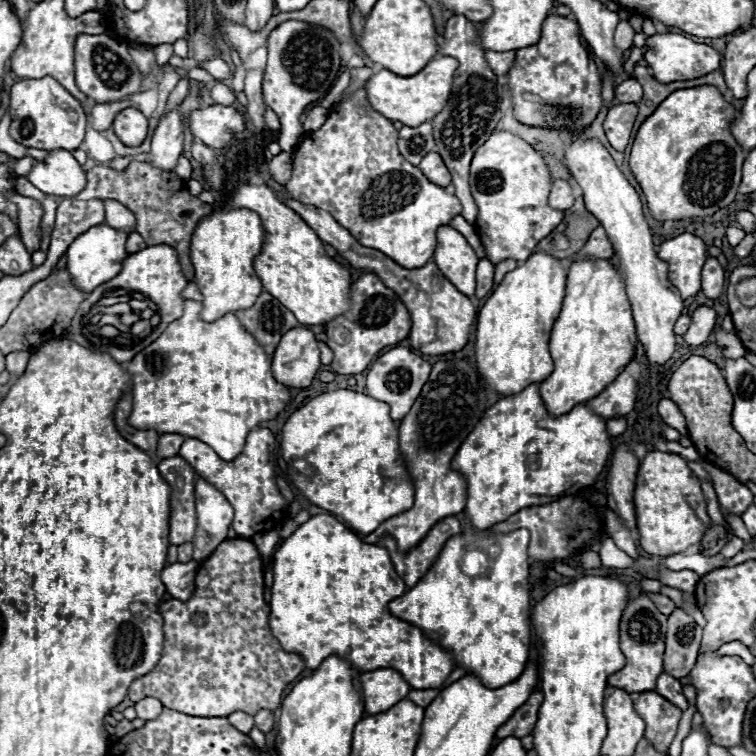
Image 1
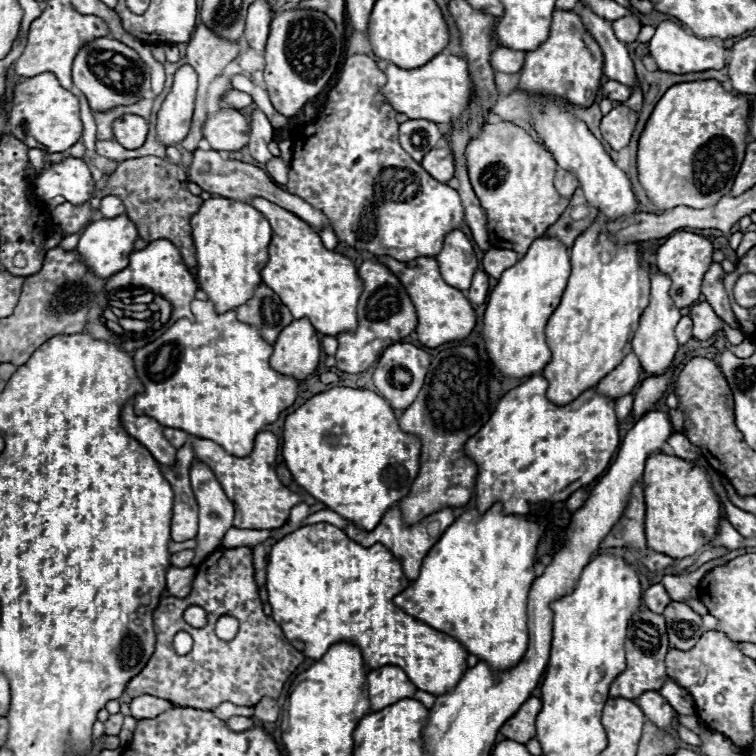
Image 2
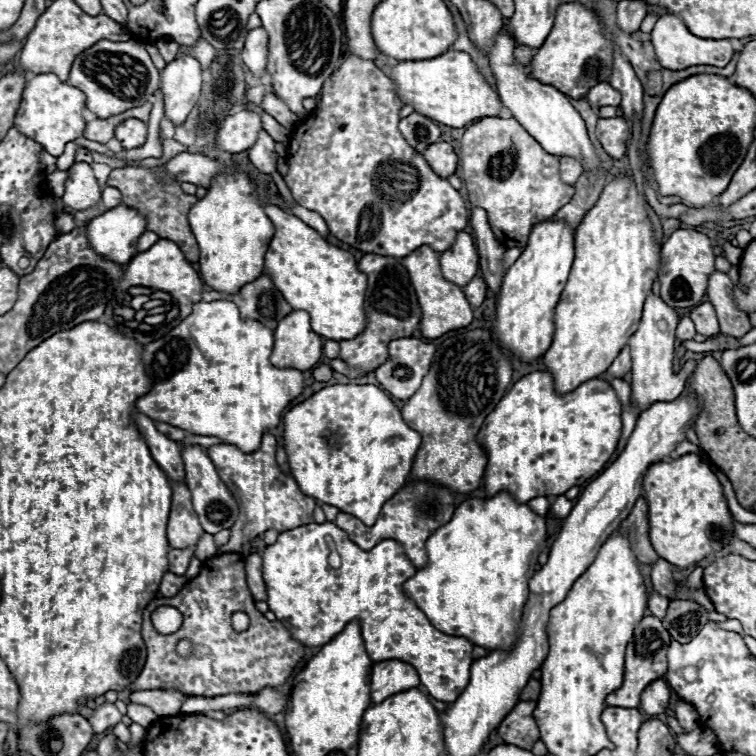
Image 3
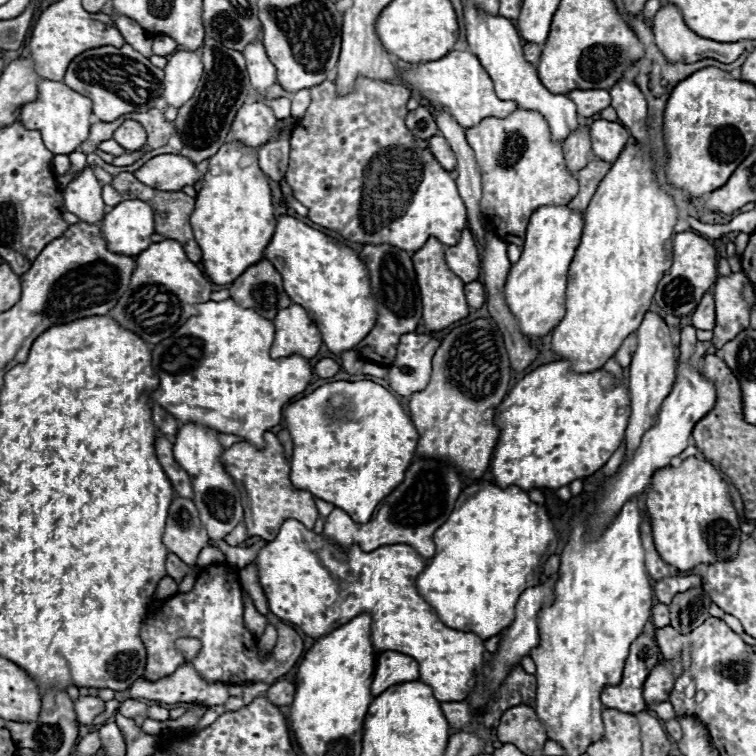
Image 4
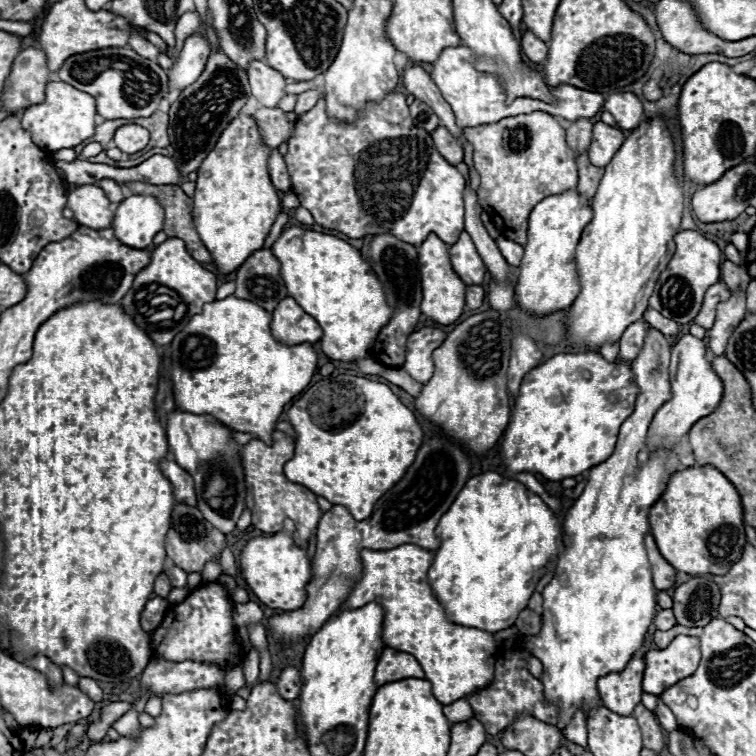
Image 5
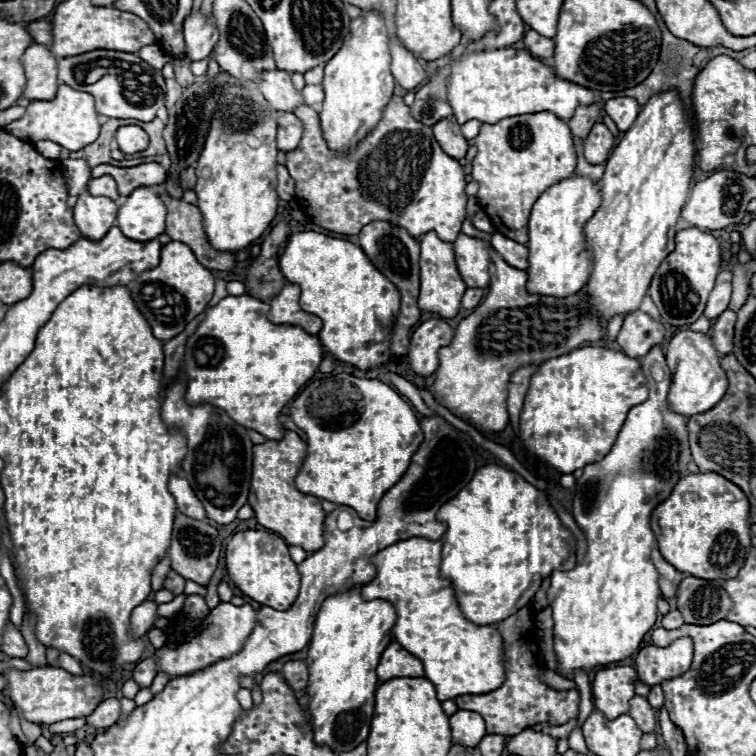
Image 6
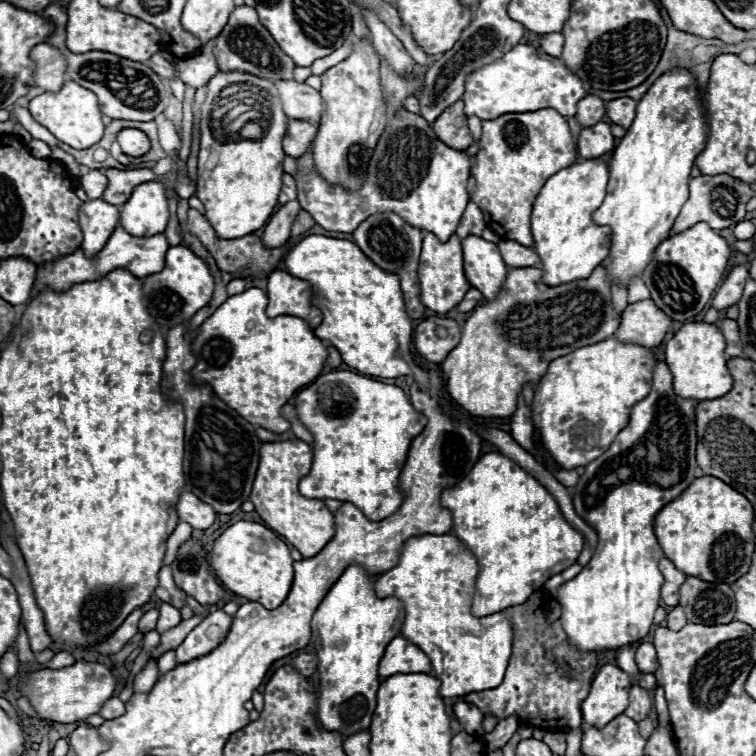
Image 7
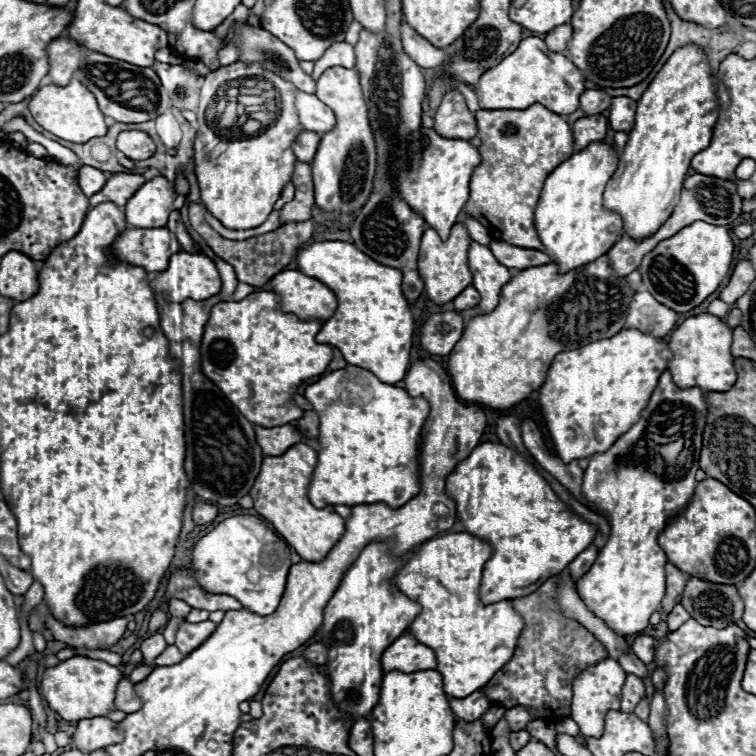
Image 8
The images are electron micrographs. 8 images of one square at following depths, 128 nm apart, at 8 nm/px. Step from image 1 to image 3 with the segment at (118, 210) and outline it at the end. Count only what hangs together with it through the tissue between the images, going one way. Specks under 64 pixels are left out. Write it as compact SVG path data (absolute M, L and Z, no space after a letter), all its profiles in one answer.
M104 188L102 192L102 204L106 210L112 210L122 204L122 194L116 188Z

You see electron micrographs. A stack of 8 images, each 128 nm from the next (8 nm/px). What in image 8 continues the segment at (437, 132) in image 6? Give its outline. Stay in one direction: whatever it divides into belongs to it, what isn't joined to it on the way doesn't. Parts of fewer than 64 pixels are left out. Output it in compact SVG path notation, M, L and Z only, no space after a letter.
M458 90L444 94L434 116L434 130L444 138L470 140L476 136L476 120Z

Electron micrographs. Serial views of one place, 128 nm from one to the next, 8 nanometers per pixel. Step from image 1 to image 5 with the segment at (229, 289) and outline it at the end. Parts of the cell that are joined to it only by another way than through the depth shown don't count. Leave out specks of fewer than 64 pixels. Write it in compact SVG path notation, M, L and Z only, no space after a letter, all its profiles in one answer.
M244 114L228 124L216 142L216 148L198 168L192 210L194 226L222 276L238 270L264 246L280 212L280 198L268 176L268 154L270 150L262 144L256 122Z

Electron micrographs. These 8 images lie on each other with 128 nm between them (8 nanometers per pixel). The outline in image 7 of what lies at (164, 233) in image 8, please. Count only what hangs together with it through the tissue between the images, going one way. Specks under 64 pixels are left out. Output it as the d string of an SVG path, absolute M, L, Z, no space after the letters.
M118 226L112 232L112 236L108 238L106 246L92 258L84 256L84 252L78 248L76 252L72 252L68 256L62 256L62 258L56 258L56 260L40 264L38 272L36 272L36 282L34 282L34 290L32 290L32 298L30 300L34 300L42 292L42 288L50 288L54 292L66 292L74 284L98 280L98 278L102 278L108 272L118 270L118 268L128 270L136 278L144 278L144 276L156 274L156 272L160 272L164 268L164 256L168 252L168 248L170 248L170 244L166 242L164 234L156 234L156 236L150 236L150 238L138 238L138 236L130 236L122 226Z

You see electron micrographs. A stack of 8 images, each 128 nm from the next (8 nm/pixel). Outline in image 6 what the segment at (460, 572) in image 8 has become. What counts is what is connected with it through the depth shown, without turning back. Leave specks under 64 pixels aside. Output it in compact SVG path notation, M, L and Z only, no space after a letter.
M410 538L396 542L372 556L376 566L376 576L372 582L362 586L362 598L388 600L398 614L398 622L392 628L392 638L406 648L410 654L422 660L426 678L436 686L438 700L446 702L464 694L486 694L502 686L504 668L502 668L502 636L496 626L476 626L468 622L454 598L454 590L448 580L440 578L440 552L442 540L426 540L426 538Z

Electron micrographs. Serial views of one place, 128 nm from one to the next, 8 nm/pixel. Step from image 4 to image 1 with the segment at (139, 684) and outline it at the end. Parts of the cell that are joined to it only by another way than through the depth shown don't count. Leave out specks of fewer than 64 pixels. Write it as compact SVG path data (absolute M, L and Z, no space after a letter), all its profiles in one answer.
M146 696L146 698L142 698L140 702L136 702L134 708L136 708L136 712L138 712L138 718L142 718L142 720L152 720L152 718L156 718L156 716L160 714L160 710L162 710L164 706L160 704L158 698Z

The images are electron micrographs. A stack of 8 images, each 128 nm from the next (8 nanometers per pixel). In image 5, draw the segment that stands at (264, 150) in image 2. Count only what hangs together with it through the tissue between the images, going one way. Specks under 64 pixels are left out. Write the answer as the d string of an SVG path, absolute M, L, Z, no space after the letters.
M272 148L272 150L270 150L268 170L270 170L272 184L274 184L280 192L288 192L288 190L292 188L292 182L290 182L290 176L288 176L288 170L286 170L286 164L284 164L284 158L282 158L282 154L278 152L278 148Z

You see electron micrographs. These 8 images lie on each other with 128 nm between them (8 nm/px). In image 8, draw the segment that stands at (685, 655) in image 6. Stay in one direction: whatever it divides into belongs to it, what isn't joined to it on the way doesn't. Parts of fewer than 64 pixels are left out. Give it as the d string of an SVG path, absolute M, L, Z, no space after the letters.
M644 632L636 636L636 640L632 642L632 652L644 662L650 664L654 660L654 638L646 636Z

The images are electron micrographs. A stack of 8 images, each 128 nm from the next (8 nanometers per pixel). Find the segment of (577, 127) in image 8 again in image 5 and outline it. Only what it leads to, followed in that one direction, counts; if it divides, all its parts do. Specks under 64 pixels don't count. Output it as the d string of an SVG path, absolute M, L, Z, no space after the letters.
M596 122L592 144L588 148L590 162L594 166L606 166L612 160L612 156L616 154L616 150L622 146L624 140L626 140L626 136L622 130L608 126L604 122Z

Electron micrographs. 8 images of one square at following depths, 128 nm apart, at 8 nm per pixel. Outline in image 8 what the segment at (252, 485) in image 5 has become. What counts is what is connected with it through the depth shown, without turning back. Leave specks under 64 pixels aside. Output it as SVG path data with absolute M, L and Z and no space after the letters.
M294 444L282 456L264 456L262 470L249 492L254 500L254 510L274 526L274 530L302 556L304 562L320 562L344 534L344 518L340 518L332 506L312 506L306 496L318 462L316 456L316 450L308 444Z

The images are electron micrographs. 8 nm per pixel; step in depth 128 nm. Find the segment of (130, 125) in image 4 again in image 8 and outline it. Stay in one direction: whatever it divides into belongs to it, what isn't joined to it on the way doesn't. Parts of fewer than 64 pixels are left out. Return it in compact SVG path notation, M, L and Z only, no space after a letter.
M128 130L118 136L118 150L124 152L130 160L146 160L156 152L152 138L140 130Z

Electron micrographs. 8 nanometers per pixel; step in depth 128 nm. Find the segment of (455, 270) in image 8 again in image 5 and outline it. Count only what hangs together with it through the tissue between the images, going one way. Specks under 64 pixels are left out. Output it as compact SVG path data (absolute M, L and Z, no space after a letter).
M430 234L420 246L418 246L418 264L420 264L420 278L422 278L422 314L426 314L430 320L438 324L452 324L456 322L464 312L464 292L466 284L456 276L456 272L450 266L448 258L448 244L444 244L436 234Z

